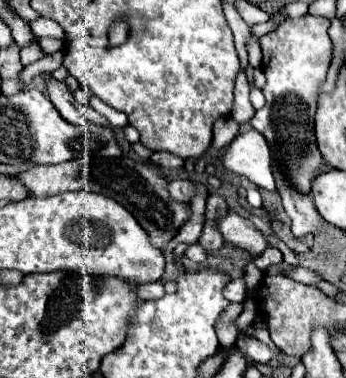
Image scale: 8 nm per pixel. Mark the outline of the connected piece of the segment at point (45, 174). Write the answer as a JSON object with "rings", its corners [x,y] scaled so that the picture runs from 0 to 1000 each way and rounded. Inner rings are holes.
{"rings":[[[373,415],[350,421],[217,421],[176,437],[101,437],[95,447],[49,463],[90,516],[136,521],[165,516],[182,505],[269,505],[298,511],[303,521],[332,526],[350,537],[367,558],[384,563],[384,574],[402,585],[402,595],[431,616],[436,643],[460,659],[471,659],[506,622],[512,606],[546,579],[552,553],[535,537],[506,537],[483,516],[483,479],[431,437],[396,431]]]}

